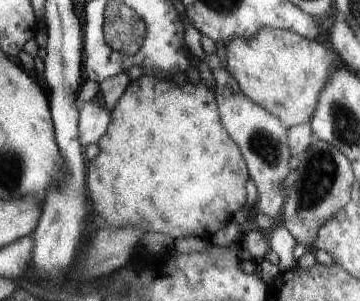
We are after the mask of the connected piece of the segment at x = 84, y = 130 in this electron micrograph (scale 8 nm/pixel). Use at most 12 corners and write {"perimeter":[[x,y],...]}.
{"perimeter":[[85,104],[80,123],[82,145],[99,145],[113,116],[107,106]]}

